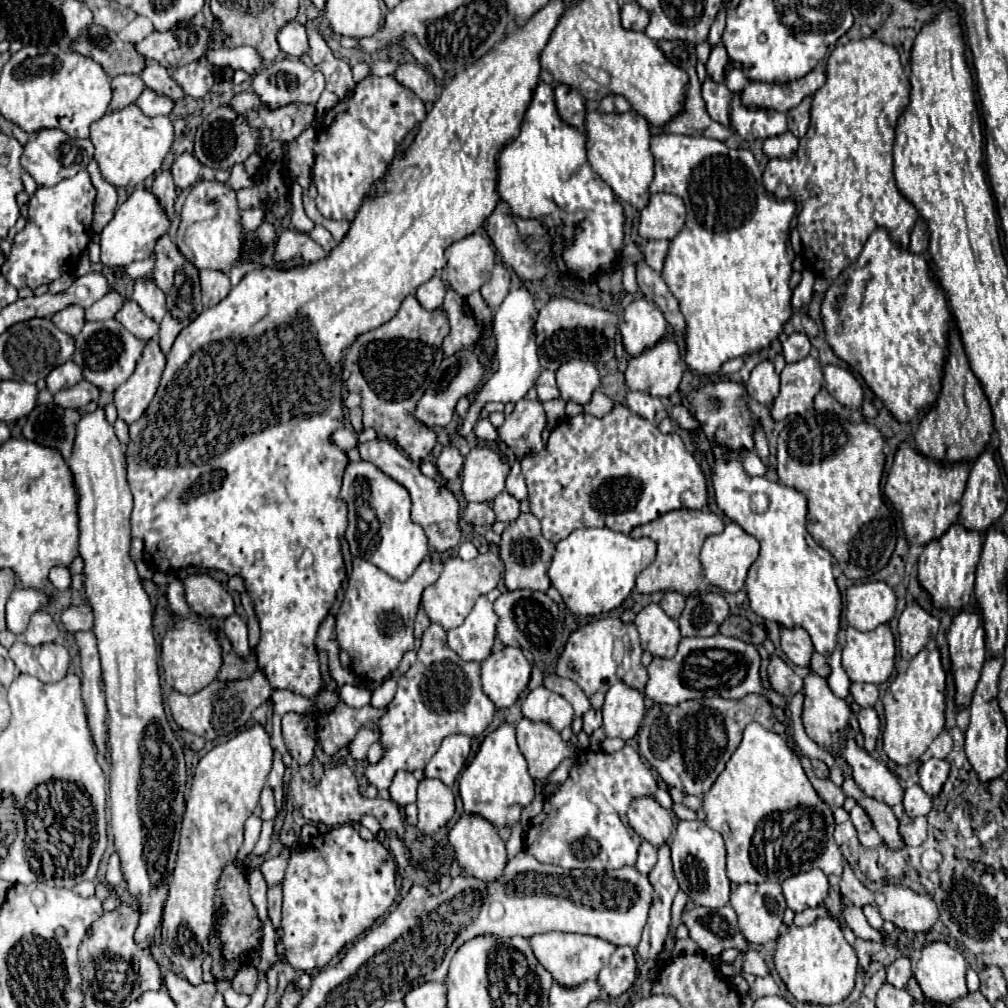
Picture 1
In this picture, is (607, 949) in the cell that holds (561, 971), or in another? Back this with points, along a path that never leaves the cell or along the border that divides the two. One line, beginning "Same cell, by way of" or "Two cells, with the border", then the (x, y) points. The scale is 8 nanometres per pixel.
Same cell, by way of (568, 970), (589, 960)

